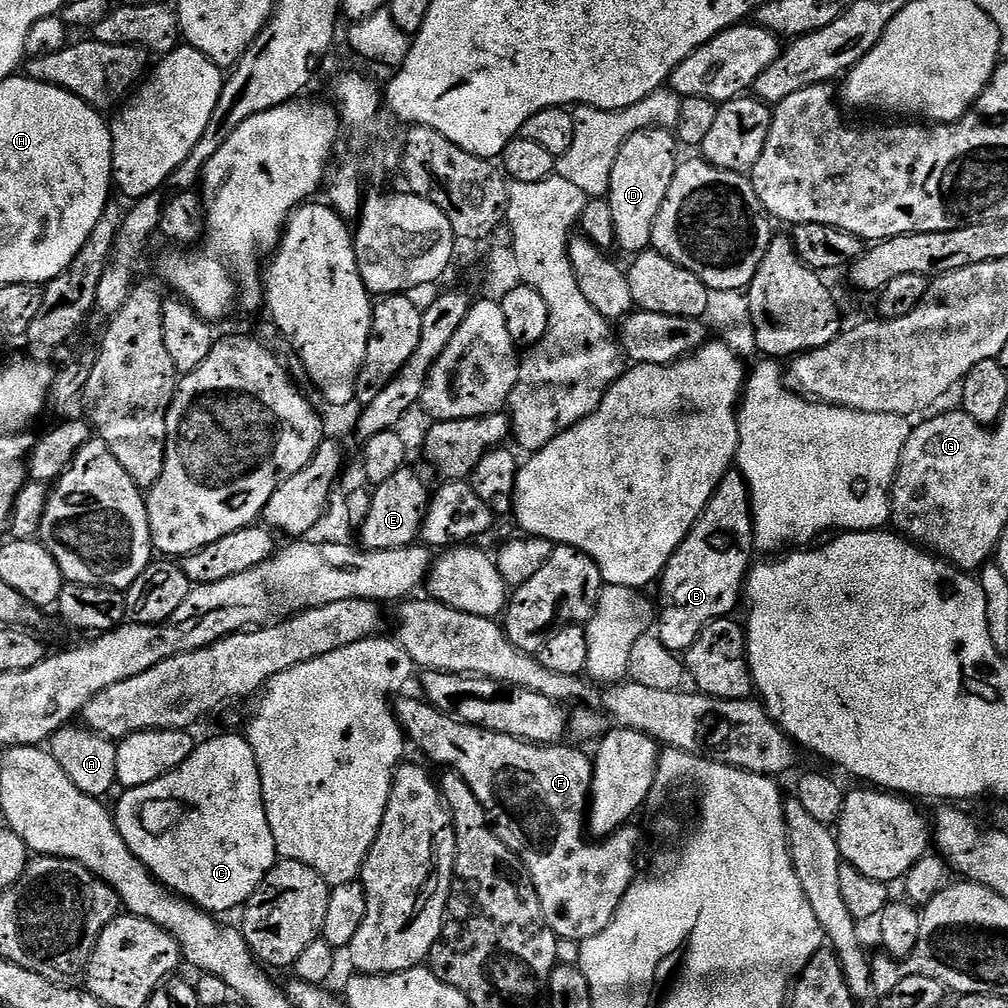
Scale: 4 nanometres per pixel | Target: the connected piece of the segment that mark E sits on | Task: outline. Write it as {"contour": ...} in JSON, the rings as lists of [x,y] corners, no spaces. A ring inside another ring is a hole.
{"contour":[[[411,466],[398,469],[392,478],[386,478],[386,482],[371,489],[369,513],[366,514],[364,524],[358,529],[361,540],[359,543],[370,552],[415,545],[429,499],[430,488],[424,485],[423,478]]]}

